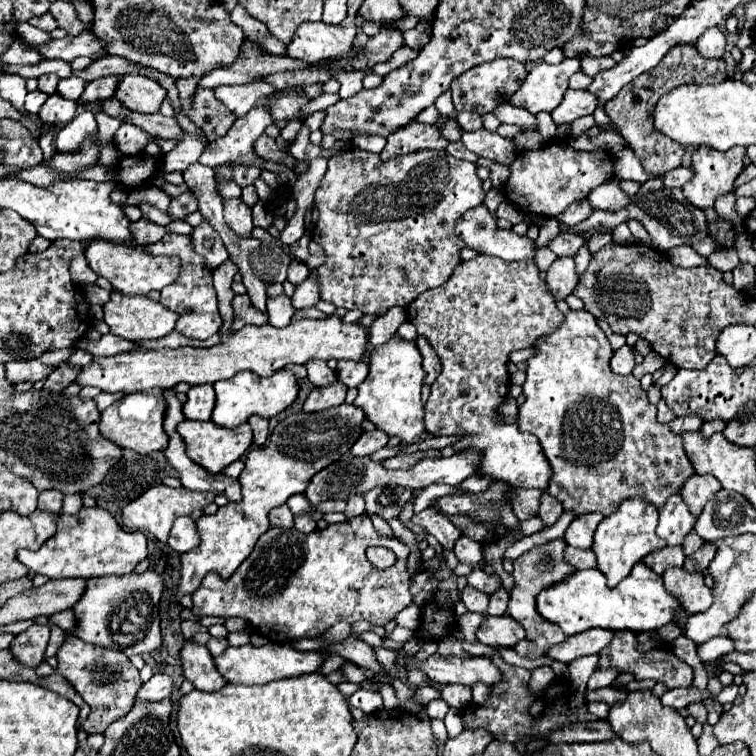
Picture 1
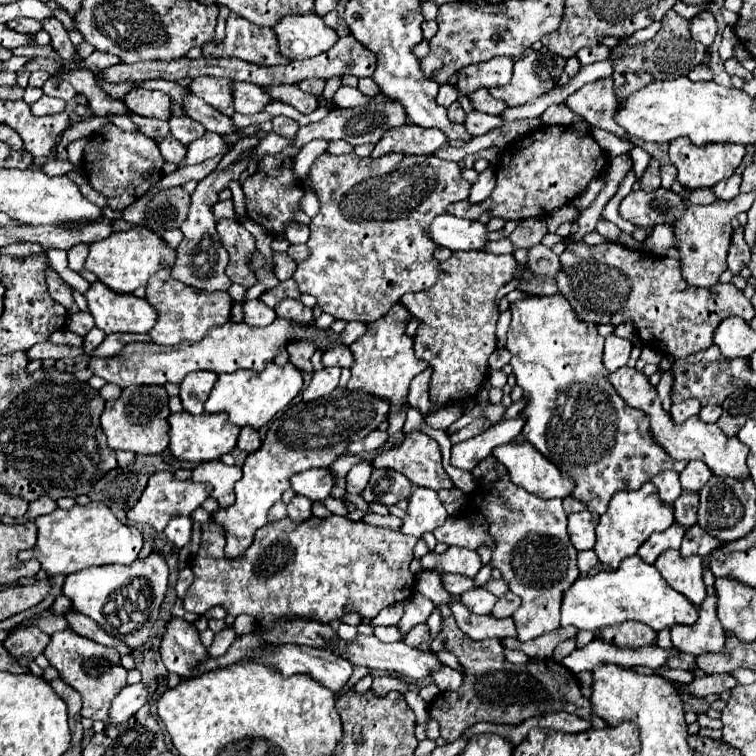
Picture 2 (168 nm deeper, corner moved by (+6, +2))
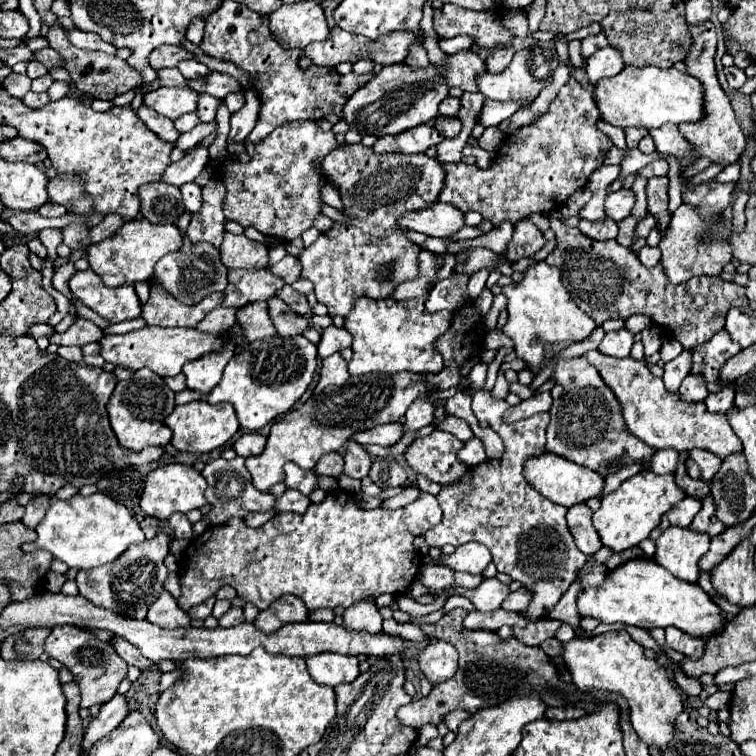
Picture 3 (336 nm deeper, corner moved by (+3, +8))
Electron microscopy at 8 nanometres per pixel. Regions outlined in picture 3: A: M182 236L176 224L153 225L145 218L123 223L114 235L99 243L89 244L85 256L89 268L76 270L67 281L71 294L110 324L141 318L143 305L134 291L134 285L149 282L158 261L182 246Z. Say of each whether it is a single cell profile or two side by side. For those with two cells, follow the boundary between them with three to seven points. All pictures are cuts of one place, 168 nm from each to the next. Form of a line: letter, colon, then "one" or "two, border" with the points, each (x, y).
A: two, border (88, 268), (91, 268), (108, 286), (133, 285)

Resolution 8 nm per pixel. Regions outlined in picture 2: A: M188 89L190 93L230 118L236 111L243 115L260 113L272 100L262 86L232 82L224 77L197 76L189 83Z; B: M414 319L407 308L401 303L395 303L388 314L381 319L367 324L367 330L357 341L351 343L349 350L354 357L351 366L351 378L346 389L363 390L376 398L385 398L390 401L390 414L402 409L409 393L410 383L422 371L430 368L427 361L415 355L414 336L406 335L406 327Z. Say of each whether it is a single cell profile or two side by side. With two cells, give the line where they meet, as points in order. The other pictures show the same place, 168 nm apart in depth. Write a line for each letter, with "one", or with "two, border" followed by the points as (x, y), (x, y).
A: two, border (232, 82), (232, 102), (235, 111)
B: one

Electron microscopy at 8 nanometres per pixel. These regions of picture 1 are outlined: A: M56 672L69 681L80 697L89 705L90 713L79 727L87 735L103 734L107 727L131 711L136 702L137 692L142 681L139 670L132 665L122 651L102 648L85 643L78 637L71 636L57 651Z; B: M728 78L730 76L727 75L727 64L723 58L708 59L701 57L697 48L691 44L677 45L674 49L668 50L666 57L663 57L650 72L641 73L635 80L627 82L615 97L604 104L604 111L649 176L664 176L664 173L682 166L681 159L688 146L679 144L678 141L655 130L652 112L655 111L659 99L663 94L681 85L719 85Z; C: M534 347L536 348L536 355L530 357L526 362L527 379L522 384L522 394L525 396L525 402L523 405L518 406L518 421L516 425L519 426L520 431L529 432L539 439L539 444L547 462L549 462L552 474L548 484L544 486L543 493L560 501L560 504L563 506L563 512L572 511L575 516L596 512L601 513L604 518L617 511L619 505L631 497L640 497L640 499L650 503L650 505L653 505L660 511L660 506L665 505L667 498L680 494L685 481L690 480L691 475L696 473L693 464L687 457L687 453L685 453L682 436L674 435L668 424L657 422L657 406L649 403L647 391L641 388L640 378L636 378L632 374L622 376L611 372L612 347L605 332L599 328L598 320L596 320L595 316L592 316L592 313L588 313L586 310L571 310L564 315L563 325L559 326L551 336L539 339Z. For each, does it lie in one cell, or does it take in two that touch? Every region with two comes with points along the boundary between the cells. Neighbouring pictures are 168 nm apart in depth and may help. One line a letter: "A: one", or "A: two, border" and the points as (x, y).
A: one
B: one
C: one

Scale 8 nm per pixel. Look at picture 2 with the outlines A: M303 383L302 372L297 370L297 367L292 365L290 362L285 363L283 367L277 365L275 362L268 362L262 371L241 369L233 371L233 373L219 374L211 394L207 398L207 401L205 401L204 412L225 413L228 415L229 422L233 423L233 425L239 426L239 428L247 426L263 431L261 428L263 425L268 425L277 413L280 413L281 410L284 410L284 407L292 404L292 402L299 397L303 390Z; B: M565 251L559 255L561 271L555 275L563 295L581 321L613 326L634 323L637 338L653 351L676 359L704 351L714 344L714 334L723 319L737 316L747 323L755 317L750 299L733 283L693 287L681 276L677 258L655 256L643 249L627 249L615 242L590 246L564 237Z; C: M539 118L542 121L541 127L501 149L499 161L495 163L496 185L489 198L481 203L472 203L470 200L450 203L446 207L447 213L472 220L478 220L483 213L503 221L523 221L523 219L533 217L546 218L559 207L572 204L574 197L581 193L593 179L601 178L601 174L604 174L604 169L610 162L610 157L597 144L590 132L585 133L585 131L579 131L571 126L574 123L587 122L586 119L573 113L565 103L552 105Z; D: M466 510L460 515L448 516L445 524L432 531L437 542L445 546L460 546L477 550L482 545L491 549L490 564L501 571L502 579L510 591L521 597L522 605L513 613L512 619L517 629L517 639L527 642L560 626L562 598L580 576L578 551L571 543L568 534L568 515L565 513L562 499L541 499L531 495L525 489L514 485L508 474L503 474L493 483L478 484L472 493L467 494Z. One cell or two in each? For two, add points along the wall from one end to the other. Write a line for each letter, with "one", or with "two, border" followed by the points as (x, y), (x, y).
A: one
B: one
C: two, border (542, 125), (564, 124), (570, 126)
D: one

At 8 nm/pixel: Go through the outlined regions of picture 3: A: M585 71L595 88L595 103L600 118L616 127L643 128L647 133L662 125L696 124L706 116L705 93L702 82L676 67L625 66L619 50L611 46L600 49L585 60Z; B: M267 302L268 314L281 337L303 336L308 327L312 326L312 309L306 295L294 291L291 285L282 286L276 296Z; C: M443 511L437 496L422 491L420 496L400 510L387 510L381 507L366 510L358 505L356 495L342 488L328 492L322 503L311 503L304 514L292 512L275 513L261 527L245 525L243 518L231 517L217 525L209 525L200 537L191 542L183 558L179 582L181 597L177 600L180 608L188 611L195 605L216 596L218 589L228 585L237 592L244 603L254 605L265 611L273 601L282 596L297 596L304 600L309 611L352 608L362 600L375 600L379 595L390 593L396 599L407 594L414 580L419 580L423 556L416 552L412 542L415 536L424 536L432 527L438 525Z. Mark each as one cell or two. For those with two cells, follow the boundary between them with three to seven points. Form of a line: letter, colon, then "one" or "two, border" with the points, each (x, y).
A: two, border (625, 66), (613, 76), (603, 79), (595, 88)
B: two, border (275, 297), (278, 296), (299, 314), (309, 317)
C: two, border (400, 509), (400, 520), (414, 536)

